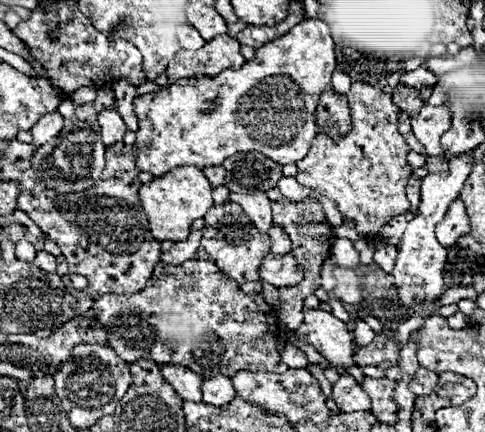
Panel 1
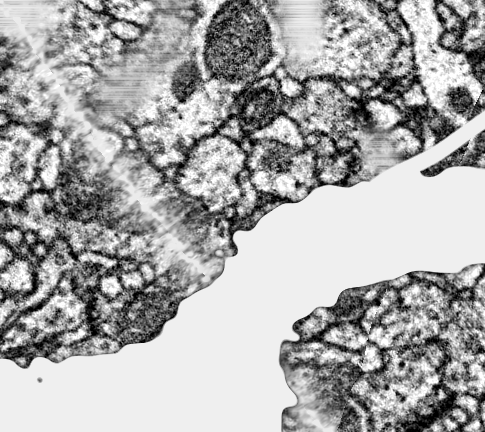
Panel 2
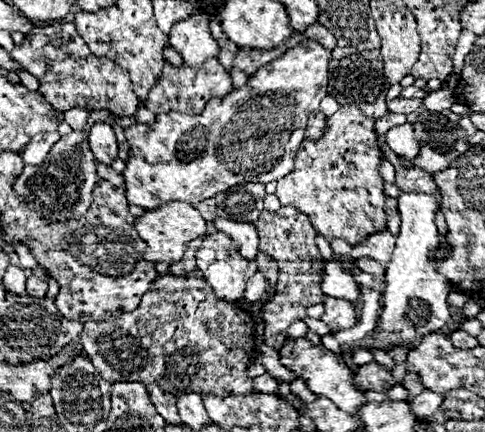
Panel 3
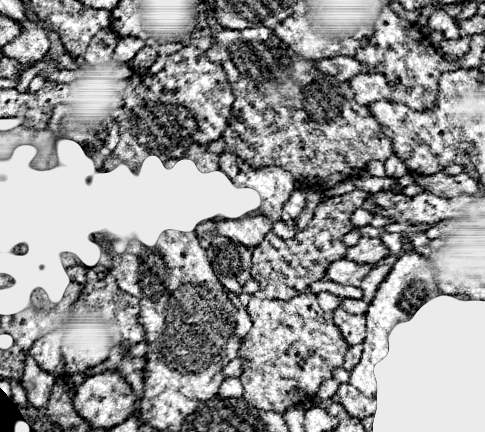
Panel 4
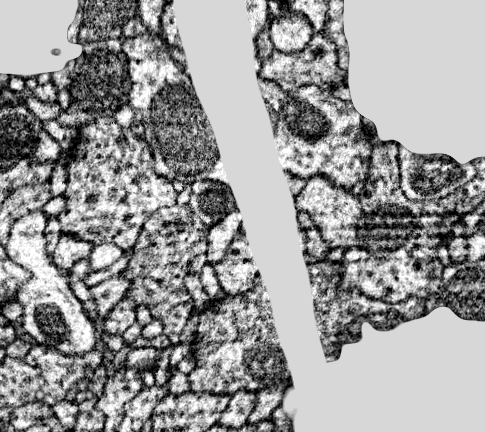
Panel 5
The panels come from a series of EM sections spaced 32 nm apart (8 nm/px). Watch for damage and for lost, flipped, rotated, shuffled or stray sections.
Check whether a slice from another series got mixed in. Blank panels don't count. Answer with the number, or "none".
none

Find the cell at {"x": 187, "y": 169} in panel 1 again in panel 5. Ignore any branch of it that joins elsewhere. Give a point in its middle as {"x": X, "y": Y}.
{"x": 337, "y": 212}

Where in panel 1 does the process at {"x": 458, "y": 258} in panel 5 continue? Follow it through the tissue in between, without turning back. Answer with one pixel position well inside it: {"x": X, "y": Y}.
{"x": 43, "y": 260}

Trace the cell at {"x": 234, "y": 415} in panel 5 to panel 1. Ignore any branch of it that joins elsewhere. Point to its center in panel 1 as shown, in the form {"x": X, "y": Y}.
{"x": 216, "y": 391}

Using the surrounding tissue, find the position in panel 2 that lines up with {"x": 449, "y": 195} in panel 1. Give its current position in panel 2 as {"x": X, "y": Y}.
{"x": 432, "y": 6}

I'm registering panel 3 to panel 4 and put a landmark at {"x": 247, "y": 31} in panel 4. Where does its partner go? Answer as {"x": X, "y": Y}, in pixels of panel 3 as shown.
{"x": 95, "y": 363}

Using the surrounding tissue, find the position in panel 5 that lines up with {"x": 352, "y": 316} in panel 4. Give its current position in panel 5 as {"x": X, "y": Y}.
{"x": 75, "y": 264}

